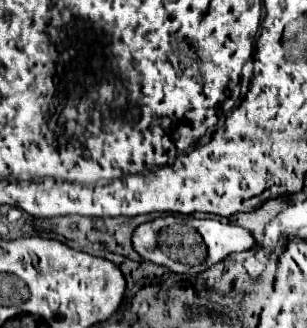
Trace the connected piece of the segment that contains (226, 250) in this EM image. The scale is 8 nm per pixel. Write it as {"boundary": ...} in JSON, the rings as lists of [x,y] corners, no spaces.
{"boundary":[[[162,216],[152,222],[140,224],[132,234],[132,246],[144,260],[166,266],[176,274],[198,274],[232,252],[252,248],[254,238],[240,226],[222,224],[220,220],[212,218],[200,220],[194,216]]]}

